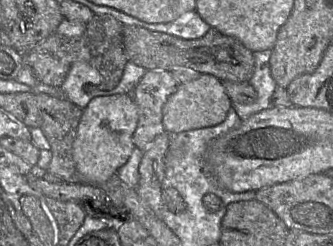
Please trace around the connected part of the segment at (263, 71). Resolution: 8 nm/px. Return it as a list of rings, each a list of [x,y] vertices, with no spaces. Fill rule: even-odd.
[[[270,51],[254,52],[254,71],[248,83],[256,91],[257,97],[251,104],[232,104],[241,121],[271,107],[271,96],[277,84],[271,75],[269,59]]]

